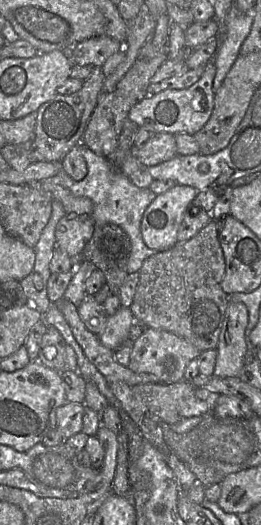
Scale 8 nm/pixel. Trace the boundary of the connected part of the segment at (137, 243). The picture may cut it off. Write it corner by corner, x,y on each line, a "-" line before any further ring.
83,145
83,157
87,164
87,175
81,181
75,181
68,176
63,170
57,173
54,177
40,182
33,183
52,183
60,185
68,189
73,195
87,197
94,204
93,219
96,226
104,226
105,224
115,224
121,227
130,238
131,254
127,264
127,273
139,273
144,261
157,253
155,250
149,248
142,238
141,220
147,207
154,201
157,195
149,188
139,188
132,184
130,178
121,172
114,164
107,158
97,155
95,152

